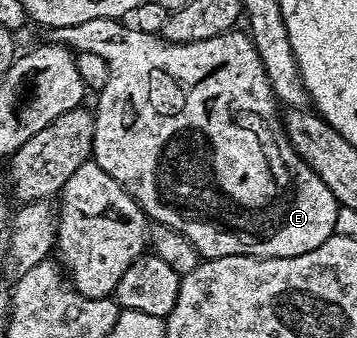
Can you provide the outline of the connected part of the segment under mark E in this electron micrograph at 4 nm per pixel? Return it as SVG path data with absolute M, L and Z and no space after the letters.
M97 17L97 21L81 21L81 25L72 27L52 27L46 30L46 40L52 44L64 44L76 52L88 51L97 53L97 57L105 57L105 65L111 72L105 81L105 89L97 93L99 104L93 107L95 128L93 129L93 161L109 173L132 195L139 208L147 214L148 220L164 223L169 229L181 233L198 249L203 259L216 259L226 255L255 255L258 259L273 257L297 257L301 253L309 253L309 249L317 249L321 241L335 234L339 202L333 197L329 185L321 181L317 173L298 155L287 139L287 132L281 118L281 107L277 102L273 89L267 80L265 65L261 65L261 57L253 45L250 34L246 30L232 29L224 35L209 37L205 41L192 43L169 43L158 34L141 32L134 25L117 19Z

